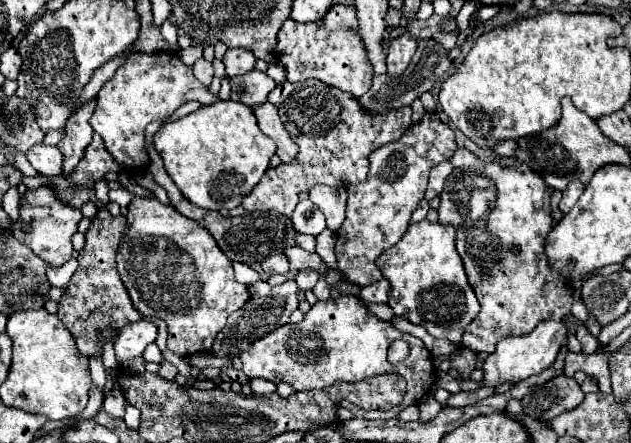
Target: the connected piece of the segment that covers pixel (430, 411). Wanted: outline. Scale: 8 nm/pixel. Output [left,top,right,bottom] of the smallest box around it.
[419,398,441,422]

